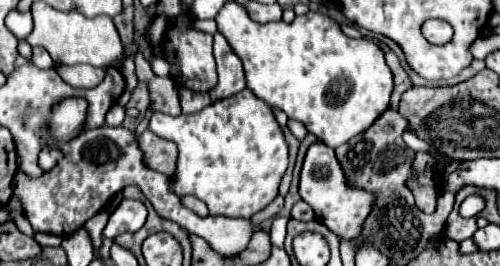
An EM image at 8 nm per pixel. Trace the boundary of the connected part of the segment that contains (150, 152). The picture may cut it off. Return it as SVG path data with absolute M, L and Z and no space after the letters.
M142 133L140 135L140 147L144 151L146 163L152 169L162 171L168 177L174 177L176 157L178 157L178 147L174 145L174 141L160 139L154 133Z

